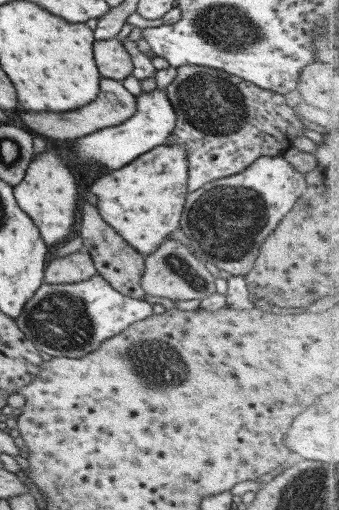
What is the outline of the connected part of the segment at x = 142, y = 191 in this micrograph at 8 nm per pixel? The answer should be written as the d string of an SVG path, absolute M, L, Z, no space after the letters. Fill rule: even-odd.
M159 145L93 181L97 211L133 249L145 256L164 242L165 233L180 227L186 202L188 167L183 145Z

